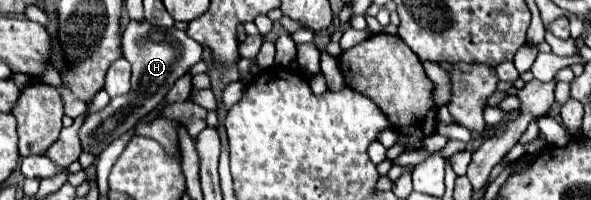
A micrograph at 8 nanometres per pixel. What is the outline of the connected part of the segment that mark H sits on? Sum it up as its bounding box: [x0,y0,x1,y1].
[80,22,202,156]

